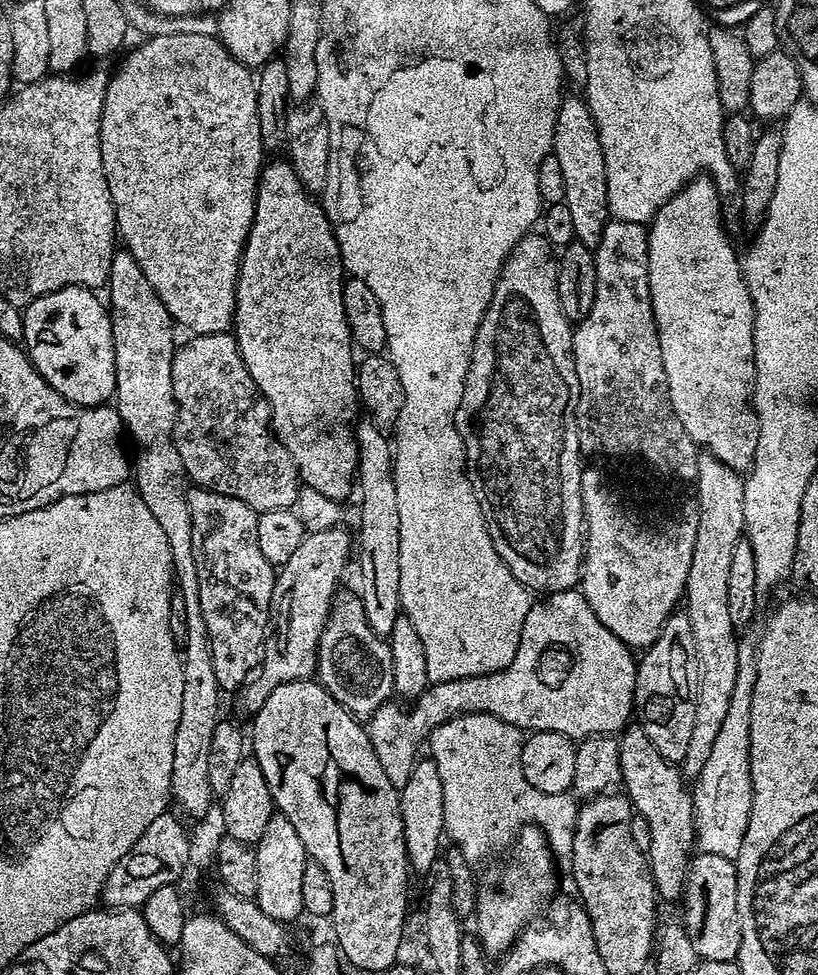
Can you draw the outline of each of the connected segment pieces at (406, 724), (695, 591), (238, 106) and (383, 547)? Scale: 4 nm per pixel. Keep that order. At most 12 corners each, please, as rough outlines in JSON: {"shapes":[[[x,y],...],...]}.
{"shapes":[[[526,638],[503,672],[453,680],[409,712],[383,704],[366,731],[398,790],[420,743],[465,712],[528,734],[562,726]],[[696,457],[700,517],[686,614],[696,642],[699,777],[734,698],[740,640],[726,590],[744,480]],[[168,32],[111,73],[123,247],[181,329],[236,319],[257,77]],[[356,427],[358,595],[388,638],[402,614],[394,444]]]}

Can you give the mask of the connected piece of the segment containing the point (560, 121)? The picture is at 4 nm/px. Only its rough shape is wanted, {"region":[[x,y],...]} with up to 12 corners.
{"region":[[587,99],[560,102],[551,155],[579,243],[606,230],[606,158]]}

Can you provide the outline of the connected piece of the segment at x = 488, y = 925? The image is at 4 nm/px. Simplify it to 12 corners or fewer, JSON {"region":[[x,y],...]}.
{"region":[[536,826],[512,861],[476,889],[474,935],[500,958],[556,888],[554,855]]}

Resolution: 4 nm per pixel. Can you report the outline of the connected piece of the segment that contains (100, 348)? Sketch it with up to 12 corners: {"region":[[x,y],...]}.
{"region":[[70,286],[23,309],[28,359],[84,408],[116,395],[112,317]]}

